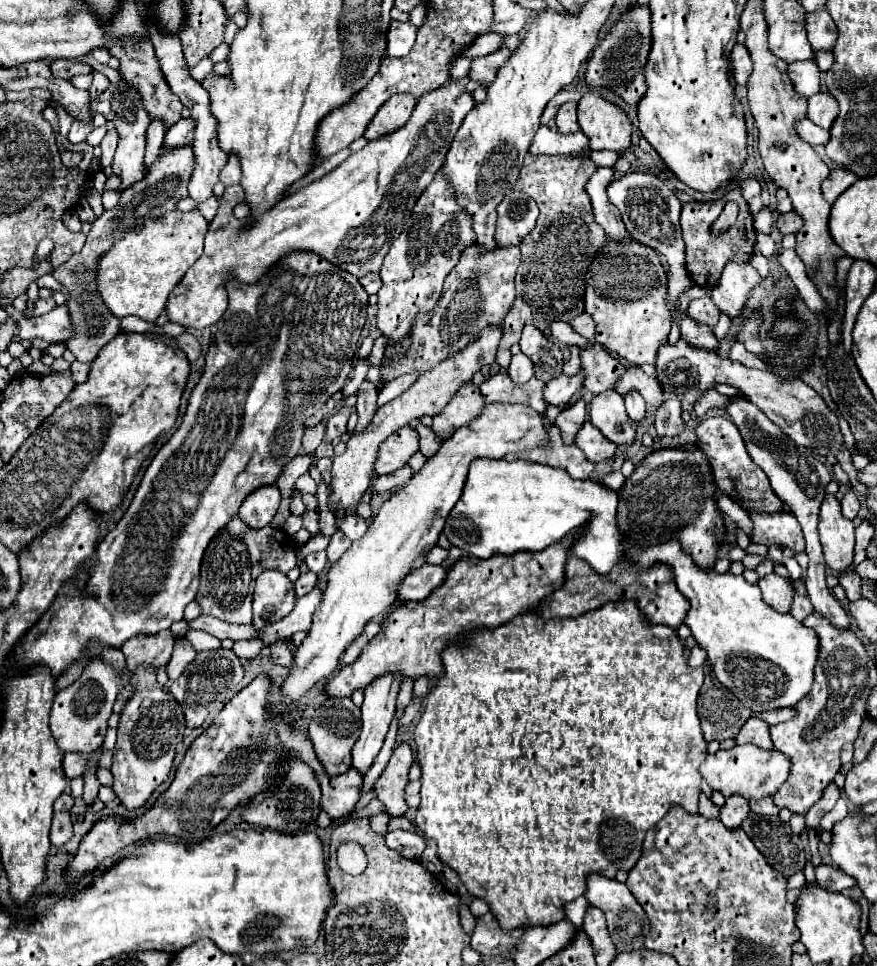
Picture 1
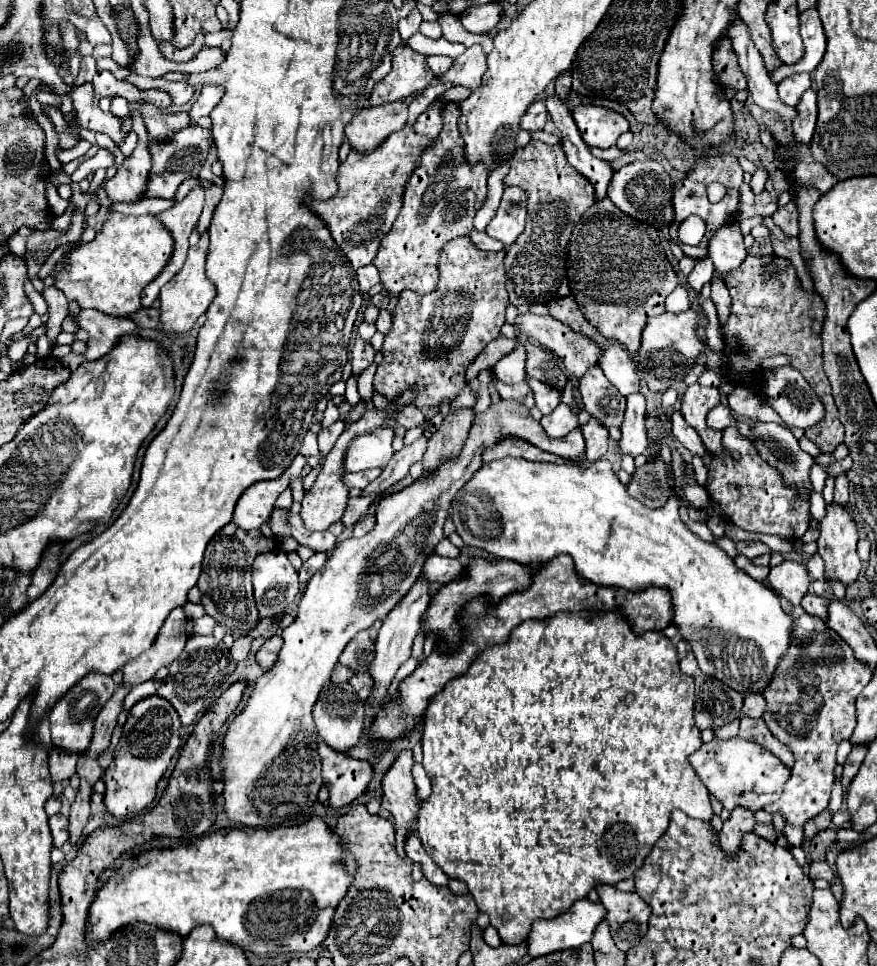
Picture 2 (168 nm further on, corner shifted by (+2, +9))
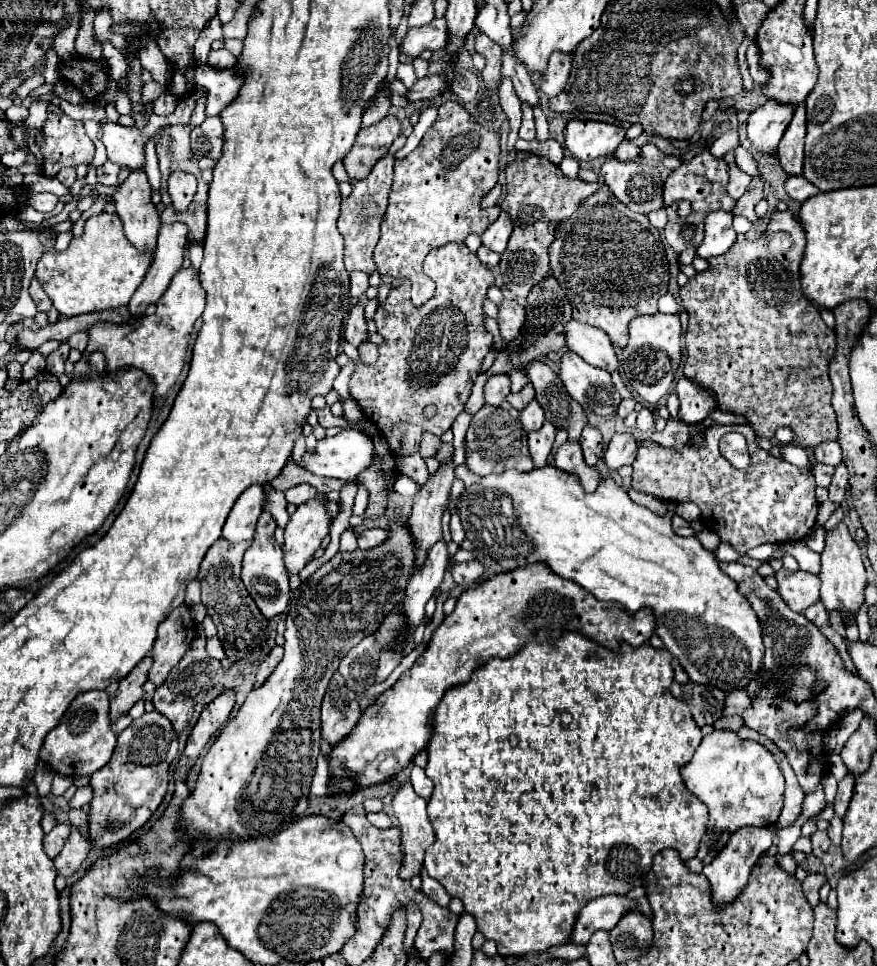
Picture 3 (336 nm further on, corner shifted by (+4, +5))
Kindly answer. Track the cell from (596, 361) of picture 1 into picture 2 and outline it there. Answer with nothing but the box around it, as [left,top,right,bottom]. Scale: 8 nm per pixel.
[515,311,601,377]

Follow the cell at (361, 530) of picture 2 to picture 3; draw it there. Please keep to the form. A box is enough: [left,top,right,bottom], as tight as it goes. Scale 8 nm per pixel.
[359,527,387,549]

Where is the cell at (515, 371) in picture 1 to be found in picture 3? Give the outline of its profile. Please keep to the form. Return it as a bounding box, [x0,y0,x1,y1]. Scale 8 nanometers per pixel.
[485,373,511,405]

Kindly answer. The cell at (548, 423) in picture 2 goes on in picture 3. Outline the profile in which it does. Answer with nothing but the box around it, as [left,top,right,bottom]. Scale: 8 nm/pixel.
[529,421,557,467]

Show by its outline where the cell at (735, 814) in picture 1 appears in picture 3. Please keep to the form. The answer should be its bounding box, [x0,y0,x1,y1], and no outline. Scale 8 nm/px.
[703,827,773,903]

